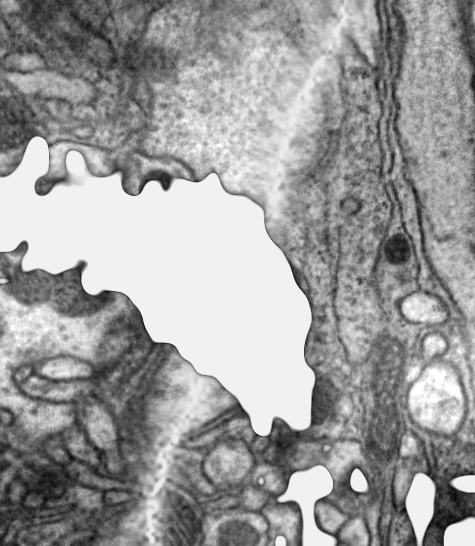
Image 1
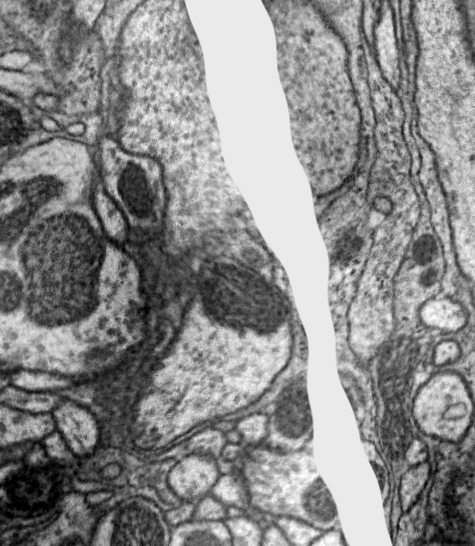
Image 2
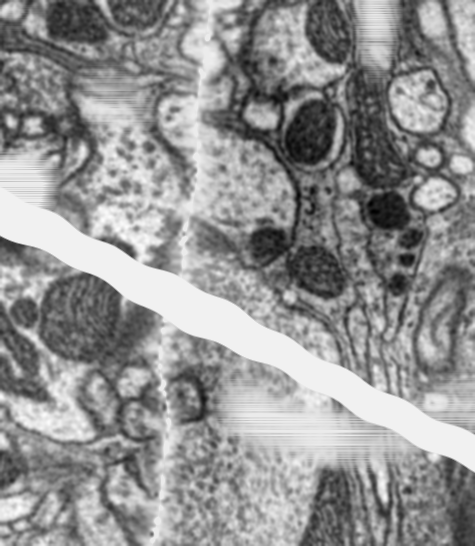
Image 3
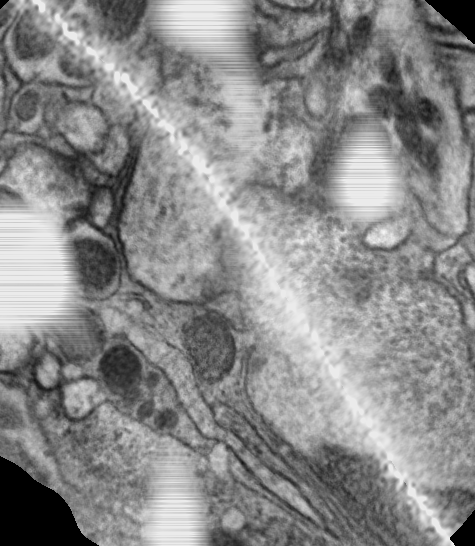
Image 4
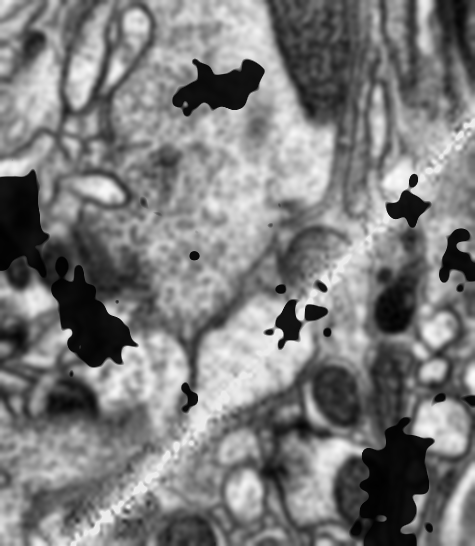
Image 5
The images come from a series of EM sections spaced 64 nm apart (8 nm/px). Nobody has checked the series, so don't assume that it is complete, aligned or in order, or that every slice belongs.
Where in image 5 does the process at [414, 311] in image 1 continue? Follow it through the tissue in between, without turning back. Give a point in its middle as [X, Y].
[442, 329]

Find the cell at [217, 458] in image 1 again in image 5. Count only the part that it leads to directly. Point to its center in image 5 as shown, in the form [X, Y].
[245, 494]

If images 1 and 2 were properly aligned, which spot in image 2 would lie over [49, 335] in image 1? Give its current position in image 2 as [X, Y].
[25, 346]

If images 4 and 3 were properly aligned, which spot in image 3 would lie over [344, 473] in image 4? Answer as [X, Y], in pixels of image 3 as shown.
[330, 495]

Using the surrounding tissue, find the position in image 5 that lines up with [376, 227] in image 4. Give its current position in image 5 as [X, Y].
[107, 202]

